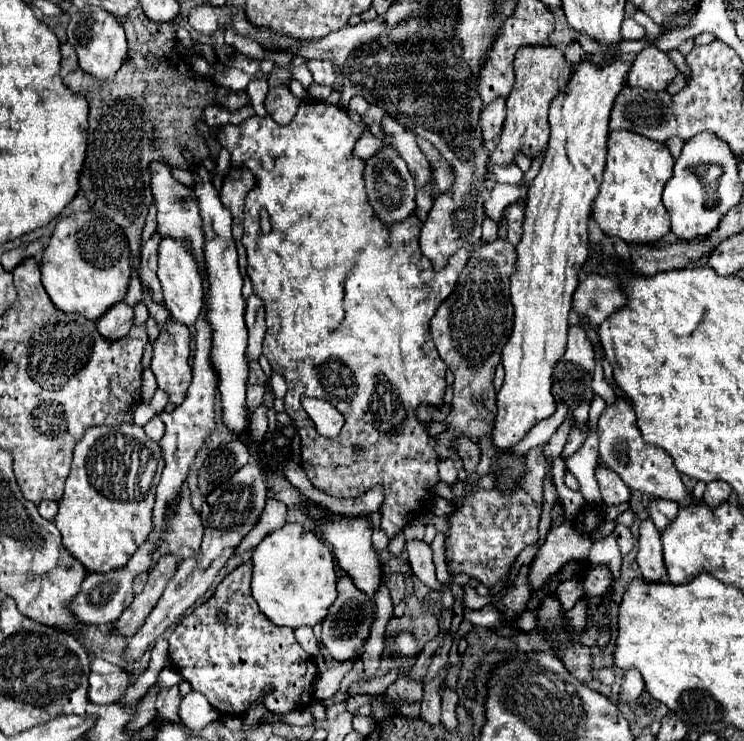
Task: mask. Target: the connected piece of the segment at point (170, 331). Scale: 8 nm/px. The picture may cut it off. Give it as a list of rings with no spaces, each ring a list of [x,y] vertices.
[[[169,320],[163,328],[159,338],[155,340],[155,354],[151,361],[151,370],[159,382],[159,388],[169,394],[169,400],[173,406],[181,406],[183,398],[187,394],[187,388],[191,384],[191,332],[187,326],[181,326],[181,322]]]

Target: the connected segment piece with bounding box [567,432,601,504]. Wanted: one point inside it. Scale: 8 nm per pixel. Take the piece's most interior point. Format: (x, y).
(582, 465)

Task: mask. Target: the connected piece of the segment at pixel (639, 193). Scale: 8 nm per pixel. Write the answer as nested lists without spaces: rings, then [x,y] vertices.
[[[627,130],[611,132],[603,182],[593,202],[593,218],[599,228],[607,236],[617,236],[627,244],[653,244],[661,240],[671,228],[661,192],[673,176],[673,164],[675,160],[665,144]]]

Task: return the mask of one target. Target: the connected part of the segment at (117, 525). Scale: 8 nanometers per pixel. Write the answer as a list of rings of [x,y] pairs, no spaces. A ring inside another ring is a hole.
[[[95,426],[87,428],[83,440],[73,450],[71,472],[65,482],[65,496],[59,502],[55,526],[63,536],[63,546],[87,572],[107,572],[123,568],[135,550],[153,530],[151,510],[155,488],[163,472],[159,444],[147,438],[141,426]],[[133,458],[139,458],[139,488],[135,486]]]

